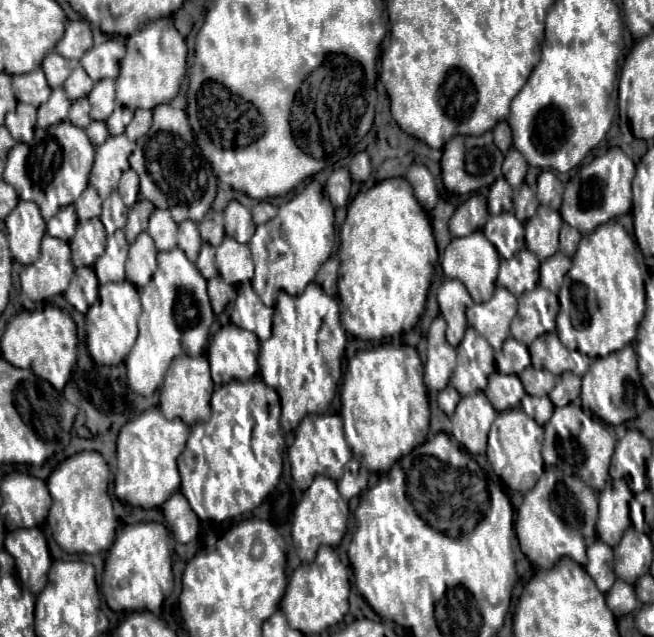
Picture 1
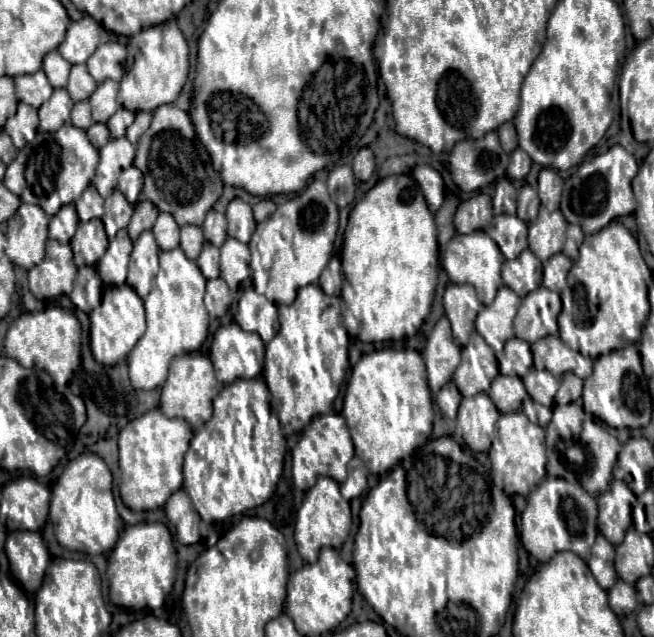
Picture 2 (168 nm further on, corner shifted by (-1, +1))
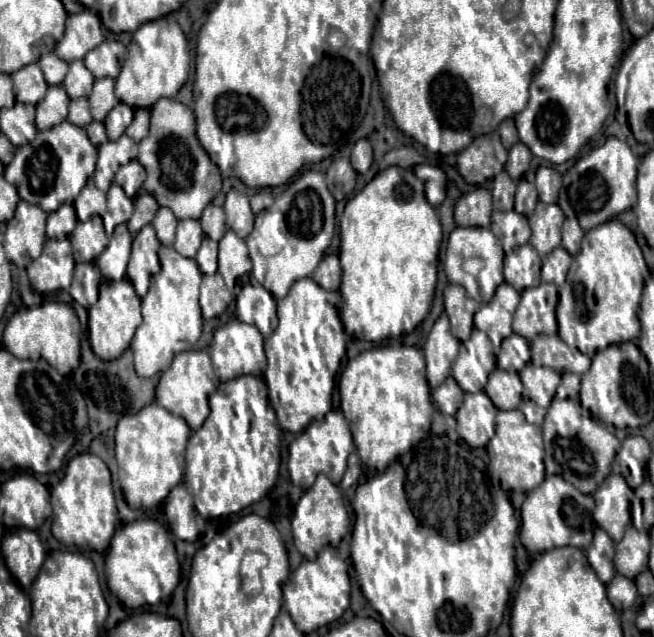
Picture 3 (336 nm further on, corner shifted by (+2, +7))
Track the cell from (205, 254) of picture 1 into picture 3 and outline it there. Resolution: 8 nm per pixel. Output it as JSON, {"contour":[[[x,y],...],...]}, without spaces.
{"contour":[[[205,238],[199,254],[195,256],[195,262],[199,264],[199,270],[203,274],[215,274],[217,272],[217,242]]]}

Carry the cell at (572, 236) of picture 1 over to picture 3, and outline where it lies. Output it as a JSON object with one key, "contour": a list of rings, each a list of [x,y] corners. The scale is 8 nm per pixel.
{"contour":[[[565,220],[563,222],[563,242],[561,246],[571,254],[579,254],[579,244],[581,244],[581,238],[583,238],[583,230],[579,228],[579,222],[577,220]]]}

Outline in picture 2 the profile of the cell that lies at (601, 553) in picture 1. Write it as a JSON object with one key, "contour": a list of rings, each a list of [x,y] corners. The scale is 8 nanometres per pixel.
{"contour":[[[598,534],[598,542],[592,546],[592,554],[588,558],[588,568],[592,570],[596,582],[608,590],[616,582],[616,570],[614,570],[614,546]]]}

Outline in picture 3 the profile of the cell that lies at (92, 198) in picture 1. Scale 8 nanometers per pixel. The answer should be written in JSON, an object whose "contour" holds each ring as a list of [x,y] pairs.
{"contour":[[[93,180],[87,182],[87,186],[83,188],[83,192],[77,196],[77,200],[73,202],[79,220],[89,220],[91,216],[105,214],[105,194],[99,192],[99,188],[95,188]]]}

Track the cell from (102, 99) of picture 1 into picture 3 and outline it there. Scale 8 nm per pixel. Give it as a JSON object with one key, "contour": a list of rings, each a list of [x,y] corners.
{"contour":[[[111,78],[95,80],[93,92],[89,96],[93,120],[103,122],[107,118],[107,112],[111,112],[111,108],[115,108],[115,104],[119,104],[113,88],[115,88],[115,80],[111,80]]]}

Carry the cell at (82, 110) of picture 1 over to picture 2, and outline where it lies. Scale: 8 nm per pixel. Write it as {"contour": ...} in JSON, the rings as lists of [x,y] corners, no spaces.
{"contour":[[[76,102],[72,108],[72,116],[70,122],[82,130],[86,130],[92,124],[92,116],[90,116],[90,102]]]}

